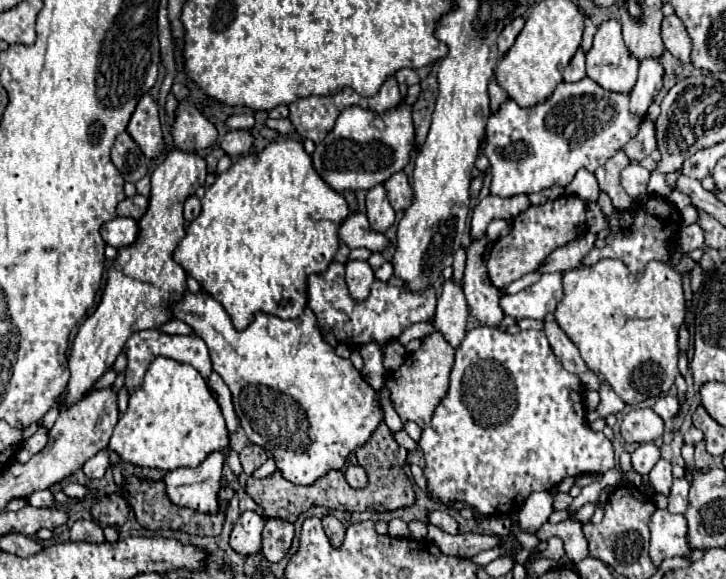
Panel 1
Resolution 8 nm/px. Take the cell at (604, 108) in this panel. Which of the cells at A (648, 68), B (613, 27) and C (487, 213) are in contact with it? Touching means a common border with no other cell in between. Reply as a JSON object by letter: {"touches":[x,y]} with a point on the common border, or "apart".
{"A":{"touches":[630,108]},"B":{"touches":[606,89]},"C":{"touches":[509,196]}}

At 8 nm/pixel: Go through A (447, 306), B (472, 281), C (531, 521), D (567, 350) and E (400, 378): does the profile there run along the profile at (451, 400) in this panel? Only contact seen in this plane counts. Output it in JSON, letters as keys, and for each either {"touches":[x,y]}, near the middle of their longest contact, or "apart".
{"A":{"touches":[462,340]},"B":{"touches":[487,325]},"C":{"touches":[530,494]},"D":{"touches":[561,360]},"E":{"touches":[448,387]}}

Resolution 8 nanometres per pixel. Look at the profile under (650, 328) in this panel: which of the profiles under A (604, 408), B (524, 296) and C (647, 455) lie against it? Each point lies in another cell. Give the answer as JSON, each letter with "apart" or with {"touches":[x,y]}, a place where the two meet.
{"A":{"touches":[614,390]},"B":{"touches":[562,293]},"C":"apart"}

